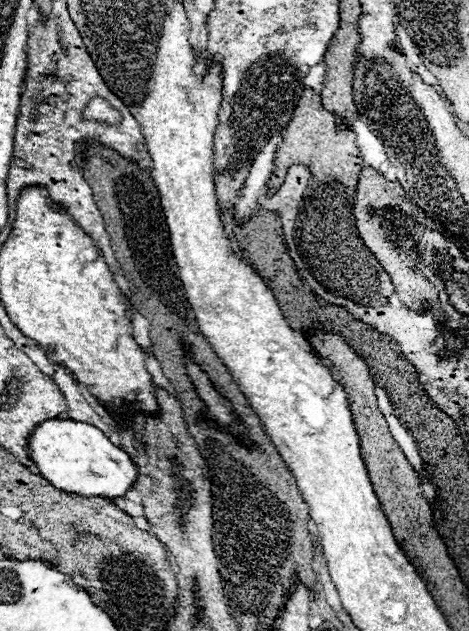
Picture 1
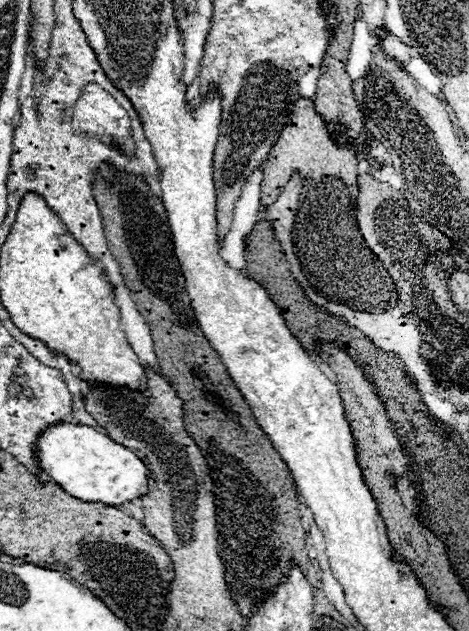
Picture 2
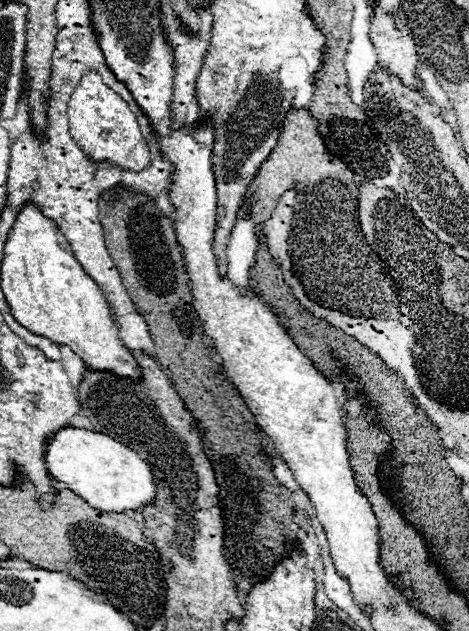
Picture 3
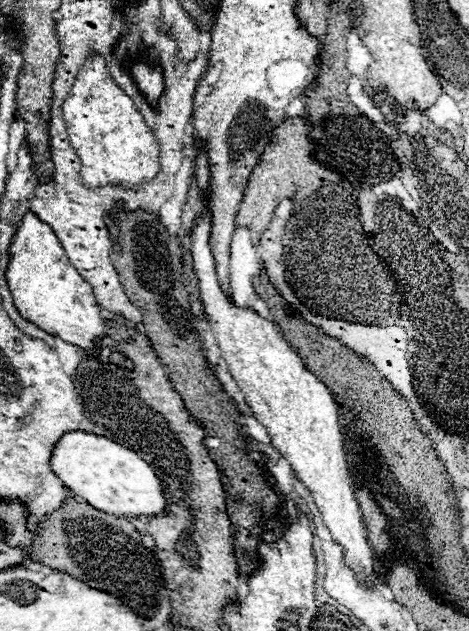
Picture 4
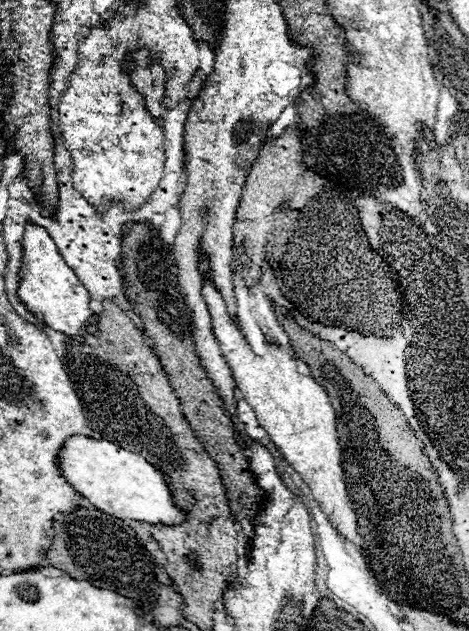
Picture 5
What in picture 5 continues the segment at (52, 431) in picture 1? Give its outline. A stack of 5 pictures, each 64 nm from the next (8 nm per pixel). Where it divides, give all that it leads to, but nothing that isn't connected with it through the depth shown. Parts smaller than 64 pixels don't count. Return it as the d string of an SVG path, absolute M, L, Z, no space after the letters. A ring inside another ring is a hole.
M90 436L66 438L58 454L58 470L80 496L84 496L98 510L120 520L130 518L140 522L144 520L148 524L178 524L184 520L184 514L172 502L162 474L158 474L156 468L142 456L128 452L112 442Z

